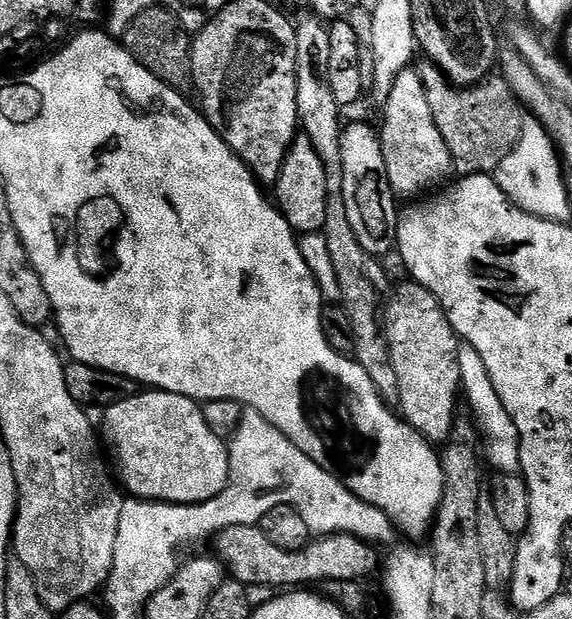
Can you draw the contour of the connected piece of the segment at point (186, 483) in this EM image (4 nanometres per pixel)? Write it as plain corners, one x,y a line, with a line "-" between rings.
143,389
138,393
132,393
126,399
110,404
106,408
107,411
103,415
103,431
101,427
101,435
107,438
109,446
115,450
115,459
119,462
119,479
118,482
124,488
128,487
132,492
130,493
134,498
150,501
152,503
204,503
219,494
227,488
227,480
231,474
231,460
229,458
229,447
224,440
218,439
214,433
209,429
209,425
203,422
202,418
190,415
187,411
179,411
179,403
181,404
180,396
169,393
168,391
157,391
154,389

